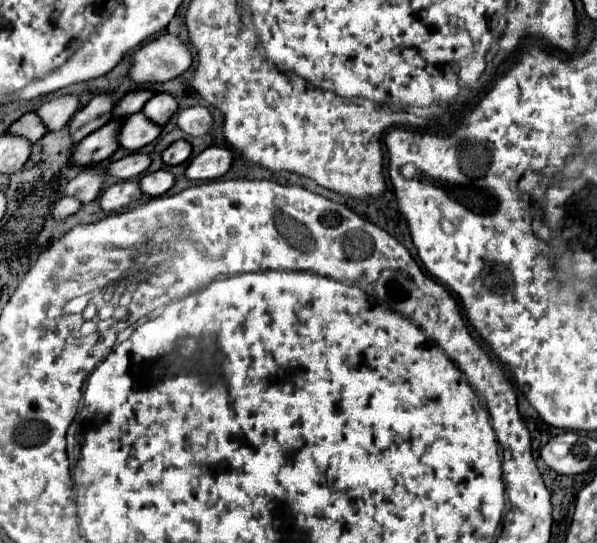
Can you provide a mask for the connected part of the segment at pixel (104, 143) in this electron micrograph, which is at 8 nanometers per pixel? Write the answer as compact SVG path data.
M111 119L105 127L97 129L93 135L87 135L73 149L75 165L97 165L117 151L117 131L125 119Z

